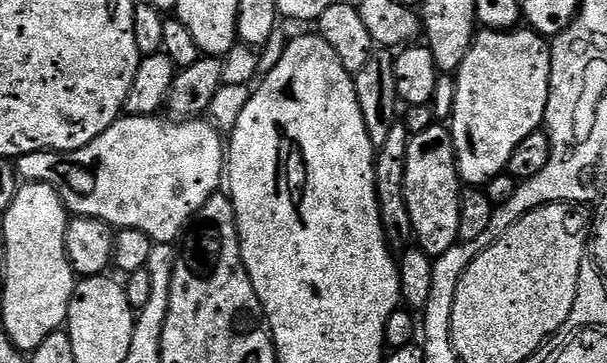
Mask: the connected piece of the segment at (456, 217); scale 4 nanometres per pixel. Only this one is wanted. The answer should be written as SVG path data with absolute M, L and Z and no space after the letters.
M435 124L428 128L428 132L413 135L406 153L406 207L417 249L422 250L427 257L439 258L444 252L448 252L448 248L452 248L459 242L461 199L462 190L458 176L458 162L454 159L454 141L449 129L445 125Z

